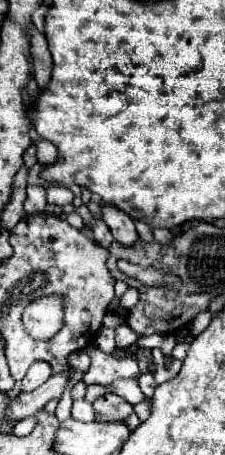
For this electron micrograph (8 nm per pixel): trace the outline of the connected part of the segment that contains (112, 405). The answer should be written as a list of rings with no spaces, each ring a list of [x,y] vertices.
[[[105,393],[105,395],[97,397],[93,401],[93,409],[95,409],[95,421],[99,421],[99,423],[125,421],[133,413],[133,407],[125,399],[117,397],[113,393]]]

